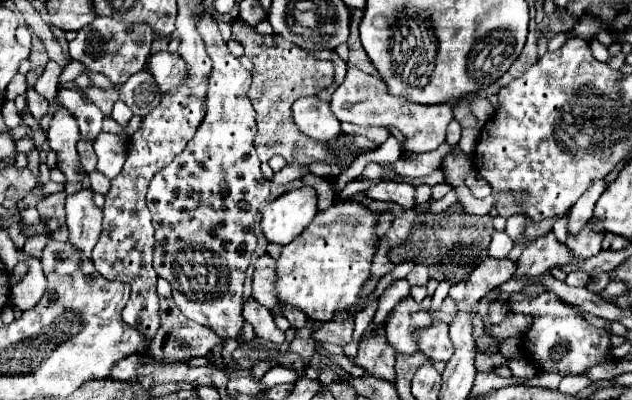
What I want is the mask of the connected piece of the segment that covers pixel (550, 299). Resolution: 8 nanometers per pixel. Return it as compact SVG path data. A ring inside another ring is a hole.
M544 291L536 297L528 297L524 293L512 293L510 309L514 313L530 315L534 319L532 329L524 337L524 345L532 355L534 363L542 365L546 373L558 371L562 375L580 375L588 367L602 363L602 357L610 349L610 329L596 327L588 319L582 317L578 305L568 305L556 297L552 291Z

